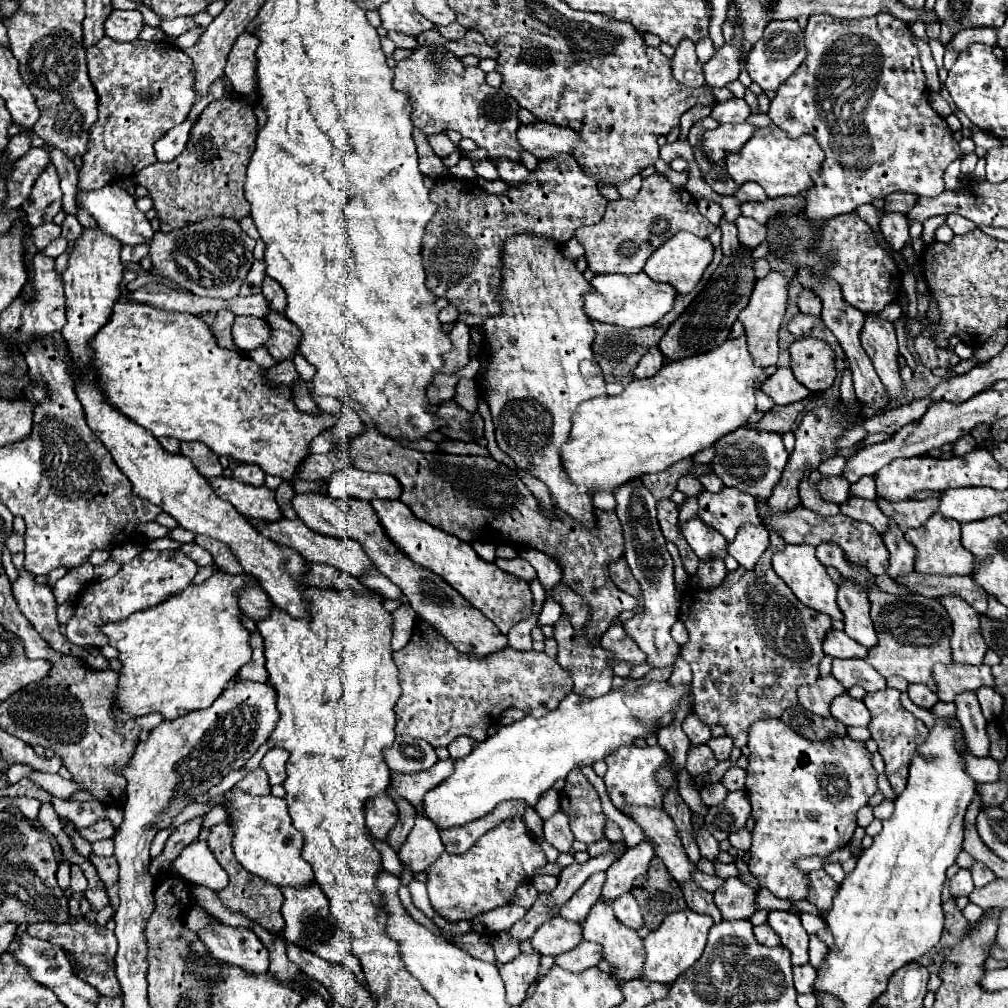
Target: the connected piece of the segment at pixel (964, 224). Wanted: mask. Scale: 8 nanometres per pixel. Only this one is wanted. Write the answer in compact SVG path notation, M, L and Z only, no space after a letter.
M949 214L947 220L945 220L945 224L947 224L955 234L967 234L967 232L971 232L971 230L975 228L975 224L973 224L971 220L967 220L967 218L959 216L959 214Z

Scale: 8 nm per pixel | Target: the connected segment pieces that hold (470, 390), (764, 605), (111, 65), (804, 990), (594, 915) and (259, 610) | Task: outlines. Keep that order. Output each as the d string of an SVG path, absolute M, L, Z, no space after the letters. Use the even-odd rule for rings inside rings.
M459 378L457 384L457 394L453 398L459 406L463 406L465 410L473 412L477 410L477 384L469 378Z
M771 532L769 550L761 556L755 570L747 572L745 568L737 568L735 572L727 572L723 584L711 590L687 590L681 596L679 618L689 630L689 642L685 646L685 660L693 670L693 710L701 722L707 726L721 724L727 736L733 740L735 748L743 748L747 744L747 730L753 722L765 718L781 718L787 708L799 704L797 688L803 684L813 684L819 676L819 662L823 660L823 638L831 628L831 618L827 614L815 612L805 604L799 604L795 594L787 588L787 584L771 572L771 556L783 548L785 542ZM717 664L721 668L721 688L711 684L707 676L709 668Z
M103 38L97 46L87 50L87 68L89 78L99 96L99 120L91 128L91 142L83 156L83 168L79 170L79 188L95 190L113 182L115 178L135 176L141 168L157 162L153 144L163 138L173 126L181 124L193 102L193 62L191 58L173 44L167 42L117 42L111 38Z
M811 964L795 966L795 968L793 968L795 990L797 990L799 994L811 994L811 992L815 992L815 978L817 978L817 970L815 970Z
M599 898L593 904L593 908L589 910L589 914L587 914L585 922L583 922L583 938L599 942L603 946L603 958L617 968L615 980L619 984L639 976L641 966L643 966L643 940L639 938L637 930L627 928L625 924L619 924L619 920L615 920L615 912L613 912L613 908L611 908L611 904L607 900Z
M251 584L251 588L247 586L239 592L239 606L241 606L243 614L255 622L259 622L261 618L267 618L273 610L273 602L269 600L269 596L263 592L261 586L255 586L255 584Z

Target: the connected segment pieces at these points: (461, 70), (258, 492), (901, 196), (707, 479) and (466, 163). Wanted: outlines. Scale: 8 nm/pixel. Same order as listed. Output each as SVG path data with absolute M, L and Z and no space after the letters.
M421 44L409 58L397 62L393 72L393 88L409 92L409 104L413 108L411 120L423 134L439 134L439 128L443 132L457 130L479 148L485 148L493 164L501 158L521 162L523 146L517 142L517 128L521 126L517 116L519 104L501 88L491 88L479 66L465 66L445 46Z
M223 476L211 478L209 482L223 500L231 502L249 520L277 522L283 518L275 502L275 492L265 486L251 486L235 478L223 478Z
M894 192L884 199L885 210L887 212L901 212L905 214L905 210L911 210L915 204L917 196L911 196L907 192Z
M705 474L705 476L699 476L699 482L703 484L705 490L711 490L711 492L721 492L723 490L723 482L715 476L715 474Z
M461 158L457 165L448 169L451 175L459 180L477 180L475 176L473 162L468 158Z

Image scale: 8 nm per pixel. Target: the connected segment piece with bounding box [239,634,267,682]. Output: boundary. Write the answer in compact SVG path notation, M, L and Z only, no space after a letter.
M251 634L251 648L253 648L253 660L239 670L239 678L253 682L267 682L265 648L263 648L263 638L259 634Z

